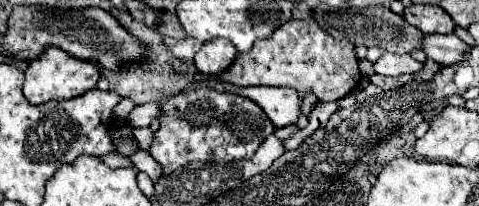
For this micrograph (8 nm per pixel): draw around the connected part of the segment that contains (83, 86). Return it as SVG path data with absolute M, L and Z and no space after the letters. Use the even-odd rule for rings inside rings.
M48 46L48 48L44 48L42 56L28 62L26 82L24 82L24 96L32 104L44 104L52 98L54 100L68 100L68 98L80 96L80 94L96 88L98 80L100 80L100 70L98 70L96 62L72 58L72 54L68 54L68 52L64 52L56 46Z

